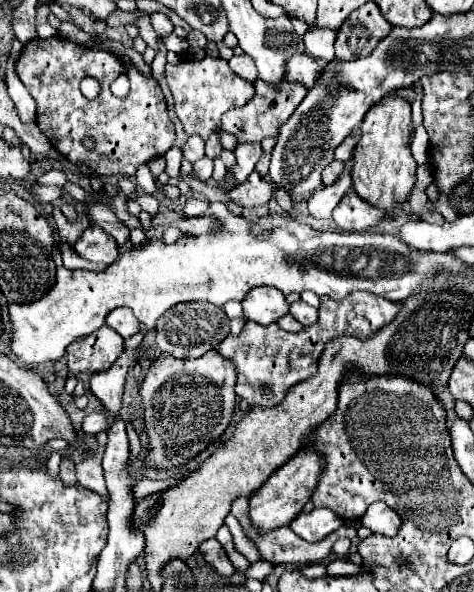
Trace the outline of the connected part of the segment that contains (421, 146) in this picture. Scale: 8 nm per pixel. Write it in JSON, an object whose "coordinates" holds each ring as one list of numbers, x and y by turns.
{"coordinates":[[423,127,417,129,417,141,415,141,415,161,423,165,427,161,427,149,429,149,429,137]]}

